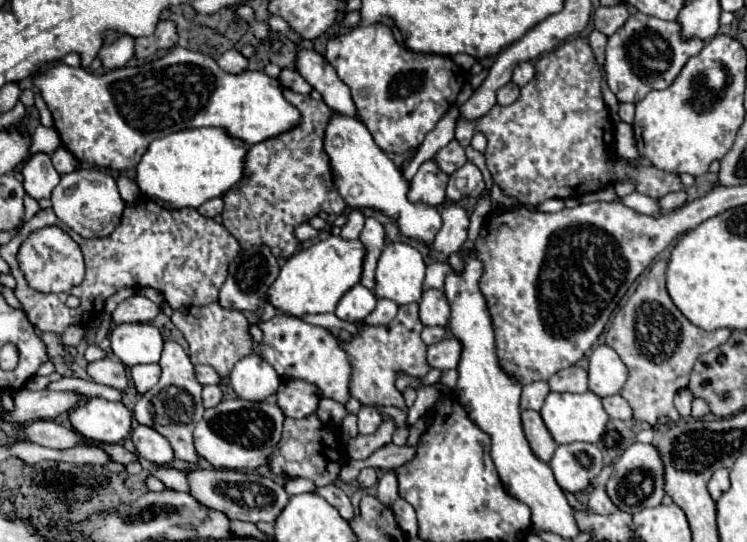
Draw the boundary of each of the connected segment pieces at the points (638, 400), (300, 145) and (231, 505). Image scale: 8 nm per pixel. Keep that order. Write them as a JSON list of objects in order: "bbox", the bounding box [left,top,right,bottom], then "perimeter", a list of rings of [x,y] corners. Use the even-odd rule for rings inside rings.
[{"bbox":[606,261,718,425],"perimeter":[[[656,261],[626,305],[614,315],[614,321],[606,333],[606,345],[620,355],[628,369],[628,379],[620,395],[630,403],[634,419],[650,425],[656,425],[660,415],[668,415],[674,423],[680,421],[674,407],[676,393],[688,387],[690,371],[698,355],[718,347],[718,333],[692,325],[672,303],[664,285],[664,273],[666,263]]]},{"bbox":[222,89,346,259],"perimeter":[[[284,89],[284,95],[286,101],[298,107],[302,115],[300,123],[290,131],[248,147],[242,181],[222,197],[222,219],[242,249],[264,243],[276,257],[288,259],[298,249],[294,229],[302,221],[318,215],[318,211],[340,215],[346,211],[346,205],[332,181],[330,161],[322,147],[324,127],[332,115],[330,107],[324,101],[314,101],[310,95],[300,95],[290,89]]]},{"bbox":[186,469,290,523],"perimeter":[[[190,469],[186,471],[186,479],[190,485],[190,495],[198,503],[222,511],[230,519],[240,521],[244,521],[244,517],[258,517],[258,521],[274,523],[274,519],[280,515],[280,511],[286,507],[290,499],[282,485],[278,485],[270,477],[256,473],[242,473],[232,469]]]}]

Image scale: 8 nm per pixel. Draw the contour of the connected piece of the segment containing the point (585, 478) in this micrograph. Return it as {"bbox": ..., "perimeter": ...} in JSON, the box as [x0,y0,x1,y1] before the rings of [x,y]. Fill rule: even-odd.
{"bbox":[550,443,604,493],"perimeter":[[[592,443],[558,445],[550,467],[558,485],[568,493],[588,493],[592,479],[604,467],[602,453]]]}

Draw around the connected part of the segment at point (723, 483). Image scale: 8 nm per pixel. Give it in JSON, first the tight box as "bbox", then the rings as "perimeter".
{"bbox":[708,469,730,501],"perimeter":[[[718,469],[718,471],[712,475],[710,483],[708,483],[708,491],[710,491],[712,499],[718,501],[720,495],[722,495],[724,491],[728,491],[728,487],[730,487],[730,481],[728,481],[728,469]]]}

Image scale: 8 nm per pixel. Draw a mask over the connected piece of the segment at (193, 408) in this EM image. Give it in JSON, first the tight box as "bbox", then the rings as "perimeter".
{"bbox":[134,341,204,463],"perimeter":[[[164,341],[160,367],[162,367],[160,381],[150,391],[146,391],[134,407],[136,421],[152,427],[160,435],[164,435],[170,441],[170,447],[178,459],[188,461],[188,463],[196,463],[198,453],[194,451],[194,445],[192,445],[194,443],[192,431],[204,413],[202,399],[200,399],[202,385],[194,377],[194,367],[192,367],[188,355],[184,353],[184,349],[176,341]]]}

